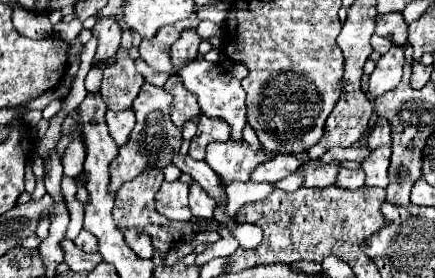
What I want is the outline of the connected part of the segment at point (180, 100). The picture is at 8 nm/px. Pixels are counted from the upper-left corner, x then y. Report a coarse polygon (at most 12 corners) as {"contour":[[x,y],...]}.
{"contour":[[171,75],[163,89],[173,95],[171,121],[185,121],[201,115],[197,97]]}

